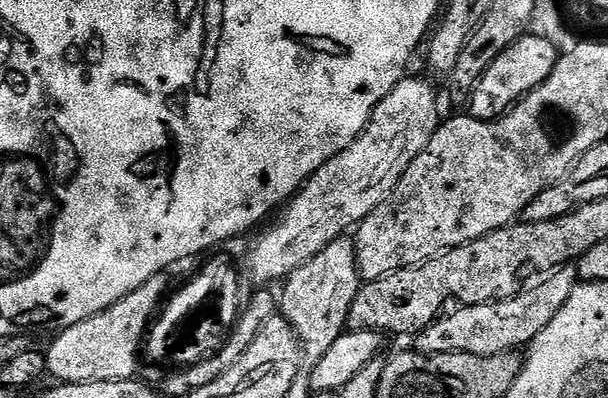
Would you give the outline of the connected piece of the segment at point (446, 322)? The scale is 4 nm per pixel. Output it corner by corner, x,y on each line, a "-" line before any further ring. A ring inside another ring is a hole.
569,264
560,267
552,277
538,284
538,288
523,290
516,298
477,306
460,306
430,323
421,334
415,335
415,349
422,354
474,356
490,356
507,350
519,351
531,344
538,336
538,332
542,332
542,328
546,328
546,324
550,324
550,320
554,320
554,316
562,312
562,304
570,300
576,285
578,285
577,267

